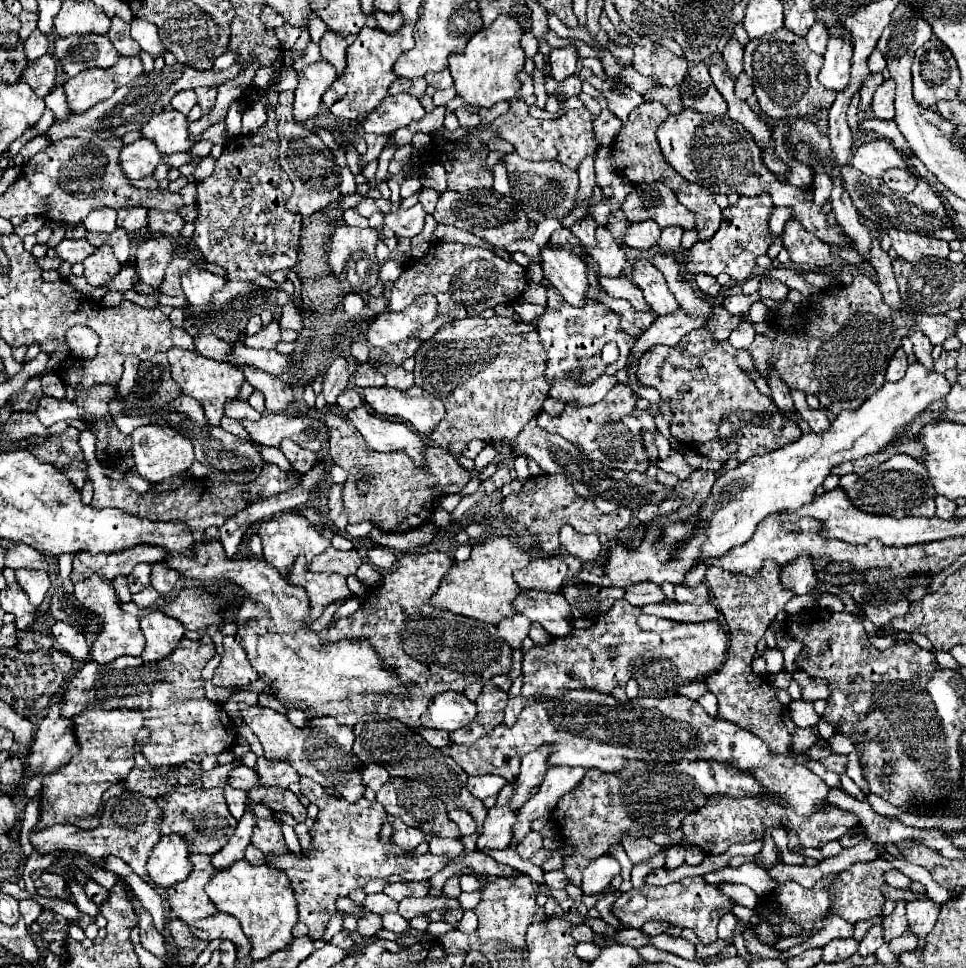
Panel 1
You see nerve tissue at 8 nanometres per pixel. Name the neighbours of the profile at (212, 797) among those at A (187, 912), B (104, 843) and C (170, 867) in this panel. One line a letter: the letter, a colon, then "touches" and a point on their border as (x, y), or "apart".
A: touches (201, 853)
B: touches (163, 815)
C: touches (180, 835)

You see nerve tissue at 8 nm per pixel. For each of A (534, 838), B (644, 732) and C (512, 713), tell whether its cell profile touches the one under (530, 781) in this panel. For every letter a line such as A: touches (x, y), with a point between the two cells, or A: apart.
A: apart
B: touches (532, 751)
C: apart

